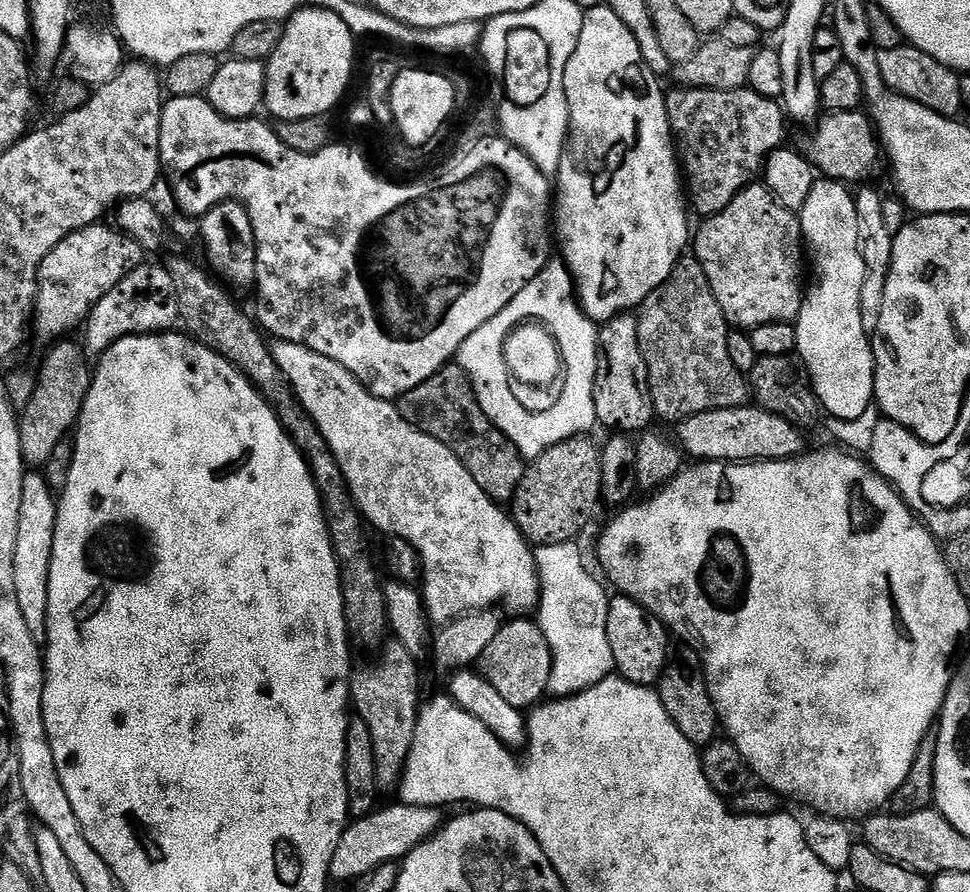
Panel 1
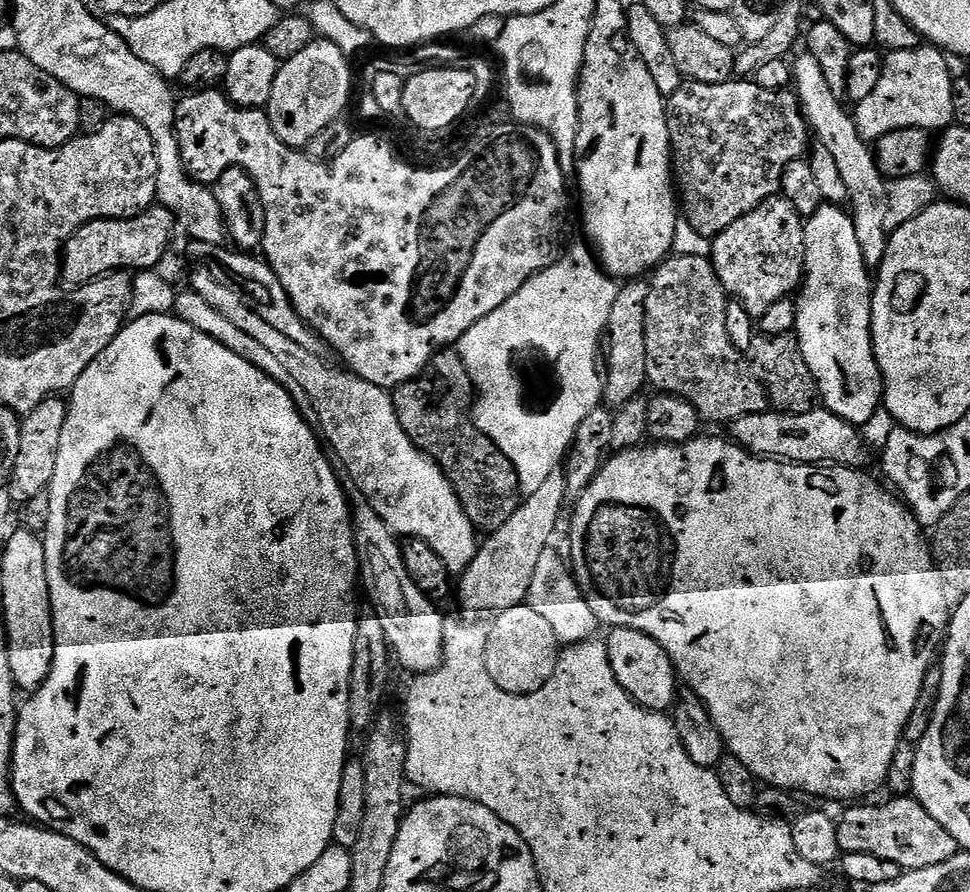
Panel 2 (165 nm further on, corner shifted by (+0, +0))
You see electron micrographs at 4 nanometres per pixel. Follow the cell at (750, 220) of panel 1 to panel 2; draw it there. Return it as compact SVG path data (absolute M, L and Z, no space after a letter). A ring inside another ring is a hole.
M777 194L750 210L750 214L738 218L734 226L726 226L726 230L722 230L722 234L711 241L712 269L718 274L729 297L740 300L754 318L766 314L774 302L789 299L801 287L804 279L804 222L805 217L800 216L798 210L794 210L794 206L784 200L783 195Z

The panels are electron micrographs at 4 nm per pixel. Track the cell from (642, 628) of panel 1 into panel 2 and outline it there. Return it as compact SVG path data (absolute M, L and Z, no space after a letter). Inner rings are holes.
M614 628L607 633L606 643L610 654L610 670L614 670L614 678L638 702L643 708L649 708L655 712L667 713L675 705L678 695L678 677L672 660L650 638L650 634L642 634L642 630L630 630L629 628Z

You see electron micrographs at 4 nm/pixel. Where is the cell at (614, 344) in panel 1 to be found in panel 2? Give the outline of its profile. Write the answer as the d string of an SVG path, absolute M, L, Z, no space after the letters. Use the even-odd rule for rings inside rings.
M632 278L620 284L618 298L614 298L614 307L610 310L606 329L606 356L608 365L602 368L602 396L609 405L619 406L641 395L648 384L646 374L646 298L649 281L644 278Z

